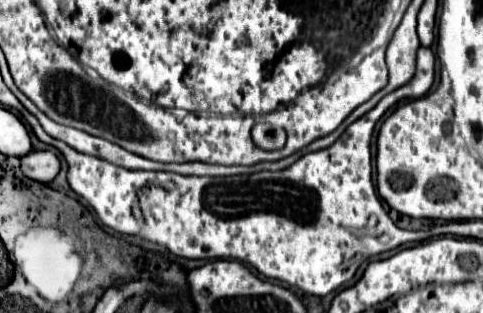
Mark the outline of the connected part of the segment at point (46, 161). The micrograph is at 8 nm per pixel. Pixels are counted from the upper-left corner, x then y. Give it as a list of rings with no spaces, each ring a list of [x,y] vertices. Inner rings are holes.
[[[32,151],[20,159],[22,173],[34,181],[50,183],[60,173],[60,159],[52,151]]]

